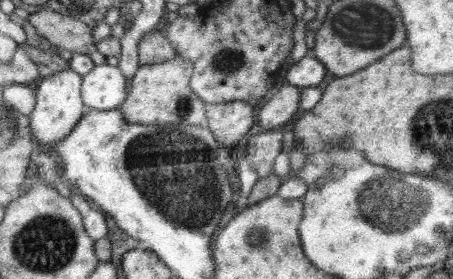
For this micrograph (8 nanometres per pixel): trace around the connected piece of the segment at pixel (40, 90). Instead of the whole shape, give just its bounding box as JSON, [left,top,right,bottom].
[29,68,86,154]

